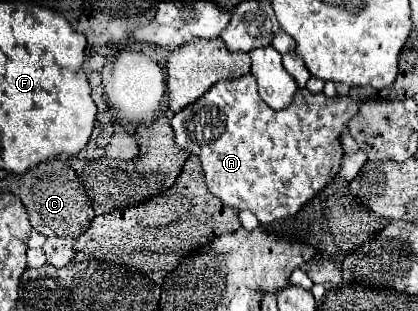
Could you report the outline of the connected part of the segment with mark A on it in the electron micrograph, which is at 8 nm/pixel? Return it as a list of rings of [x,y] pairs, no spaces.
[[[247,74],[235,80],[219,80],[213,84],[197,102],[179,110],[179,114],[173,114],[171,128],[175,132],[177,146],[199,158],[205,184],[209,192],[223,202],[223,206],[237,212],[249,210],[261,224],[271,224],[275,220],[295,216],[339,174],[343,158],[341,134],[357,112],[359,104],[349,96],[327,98],[323,92],[313,96],[305,88],[299,88],[295,102],[291,102],[287,110],[271,110],[261,100],[255,78]]]

